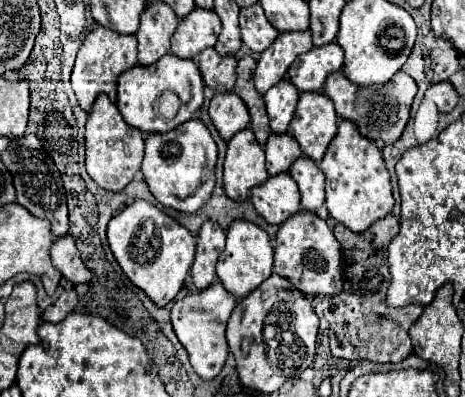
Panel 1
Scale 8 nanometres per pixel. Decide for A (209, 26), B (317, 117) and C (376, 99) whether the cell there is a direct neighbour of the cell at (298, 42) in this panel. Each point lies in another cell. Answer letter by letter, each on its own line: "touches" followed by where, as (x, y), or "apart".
A: apart
B: apart
C: apart

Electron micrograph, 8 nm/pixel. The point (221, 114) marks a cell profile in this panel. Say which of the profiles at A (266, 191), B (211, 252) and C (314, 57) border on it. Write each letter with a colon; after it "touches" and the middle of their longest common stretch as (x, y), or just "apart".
A: apart
B: apart
C: apart

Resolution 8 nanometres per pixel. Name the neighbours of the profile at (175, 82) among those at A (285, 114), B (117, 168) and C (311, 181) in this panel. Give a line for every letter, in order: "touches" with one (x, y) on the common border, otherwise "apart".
A: apart
B: touches (127, 121)
C: apart

